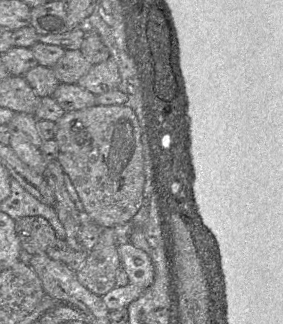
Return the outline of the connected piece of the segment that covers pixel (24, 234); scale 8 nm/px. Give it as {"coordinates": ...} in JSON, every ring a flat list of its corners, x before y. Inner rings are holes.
{"coordinates":[[40,216,16,220,16,232,25,255,44,254,56,235,49,222]]}

